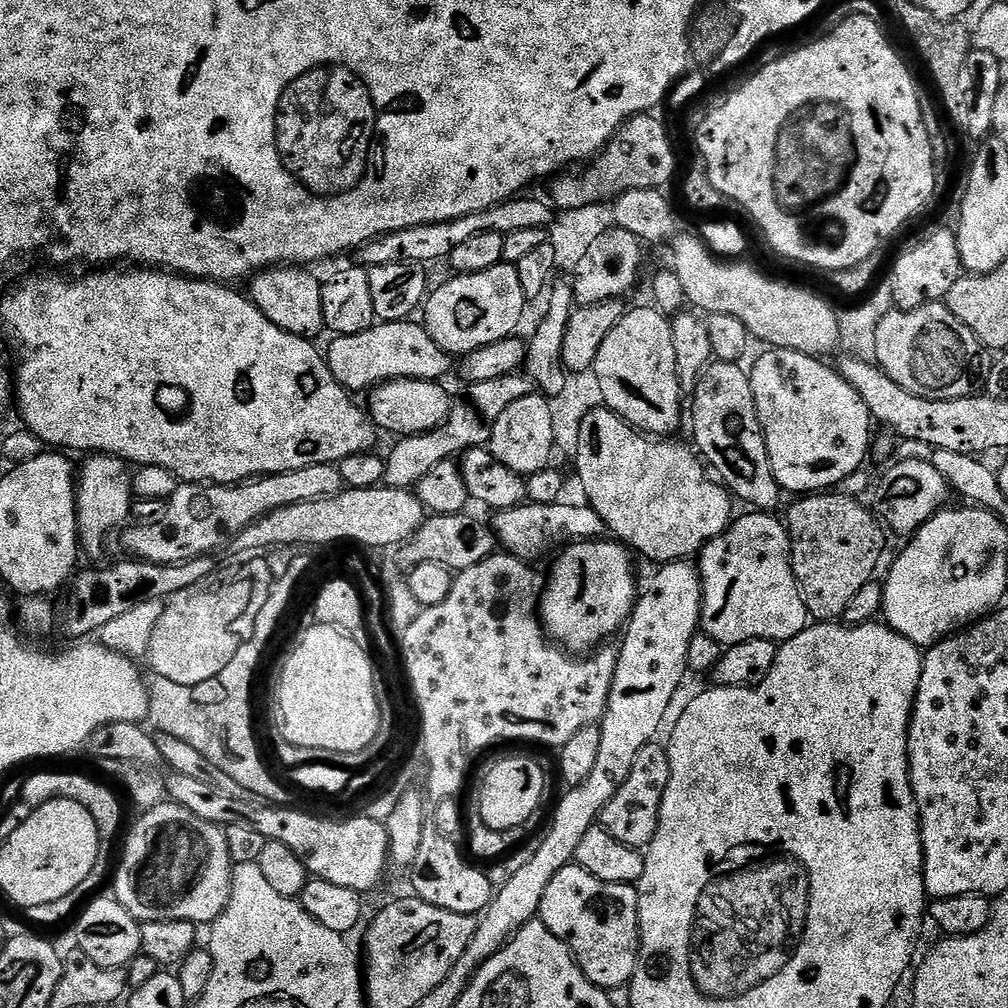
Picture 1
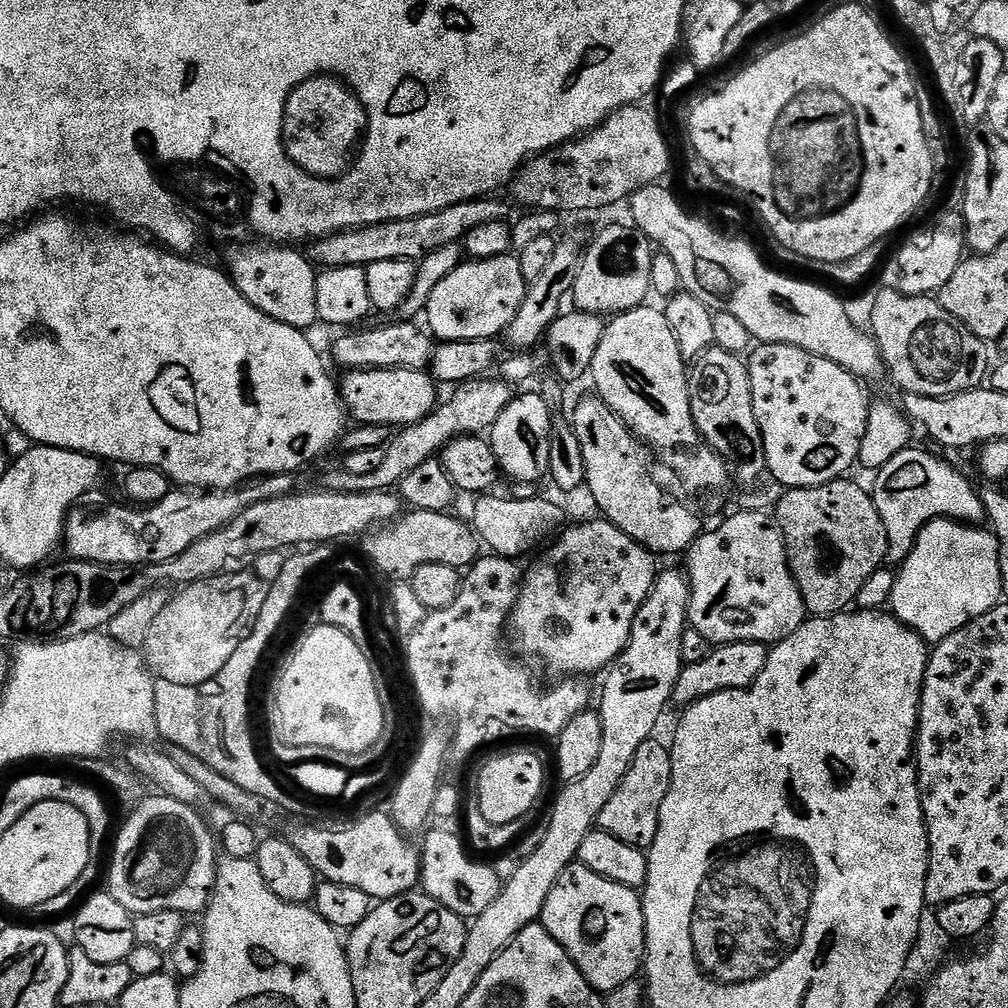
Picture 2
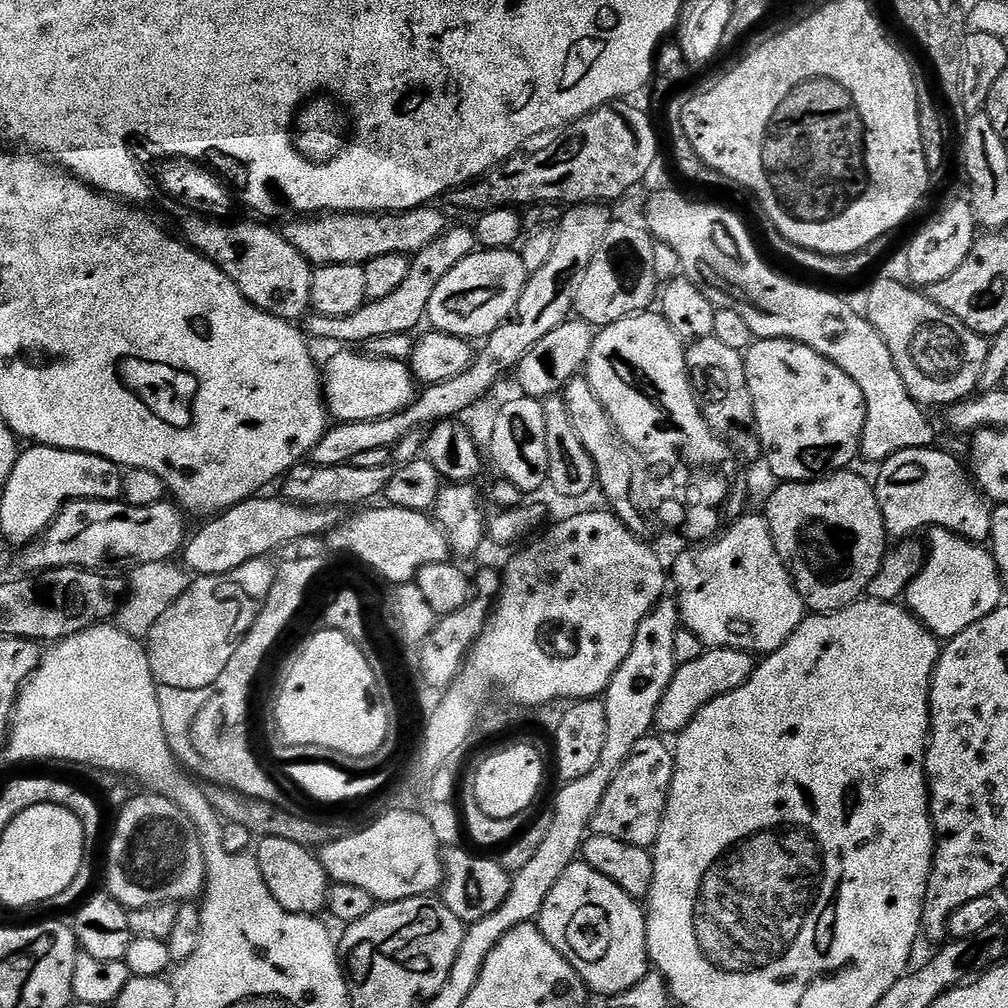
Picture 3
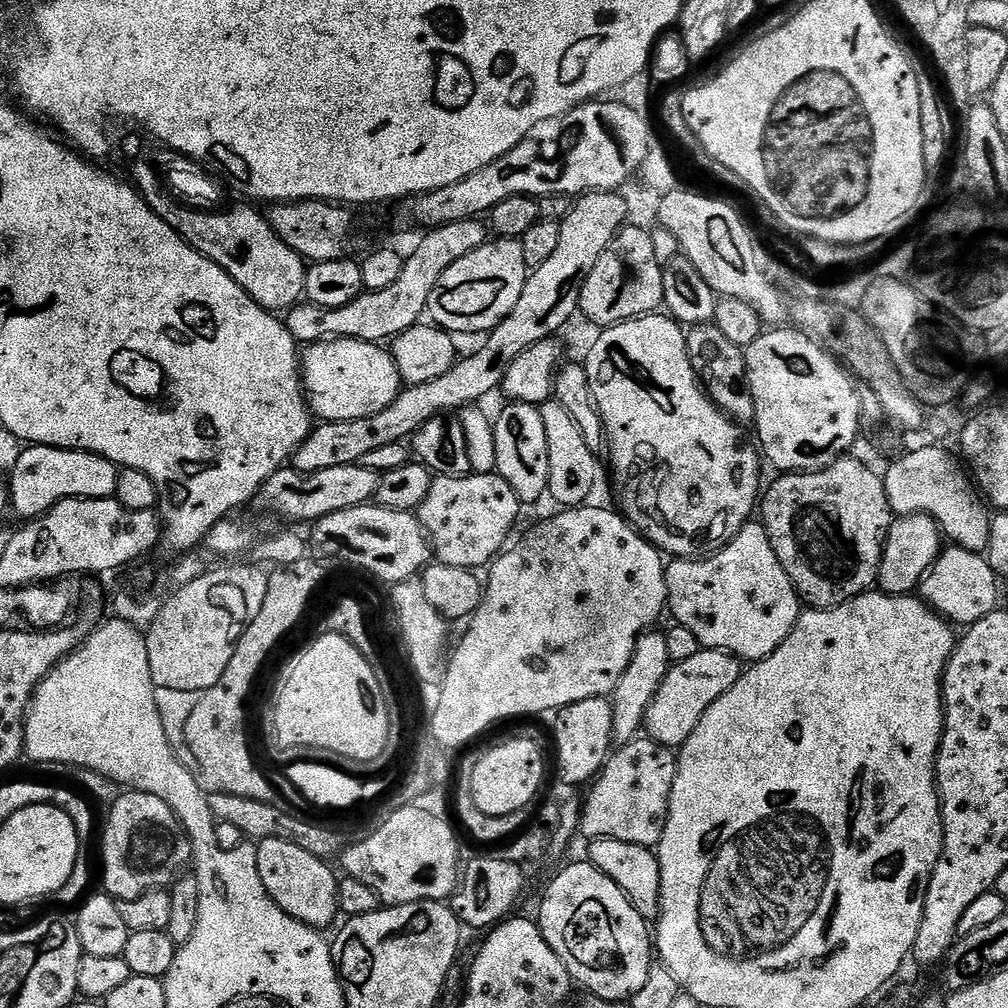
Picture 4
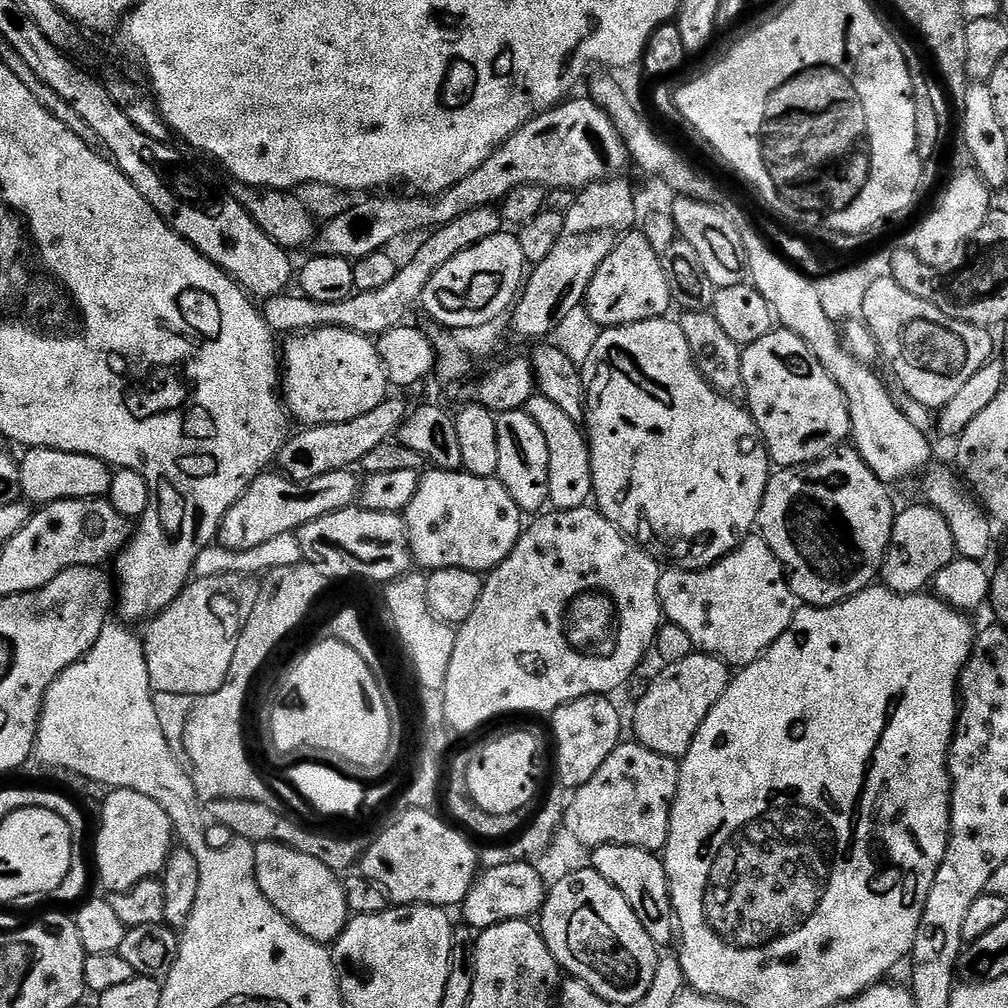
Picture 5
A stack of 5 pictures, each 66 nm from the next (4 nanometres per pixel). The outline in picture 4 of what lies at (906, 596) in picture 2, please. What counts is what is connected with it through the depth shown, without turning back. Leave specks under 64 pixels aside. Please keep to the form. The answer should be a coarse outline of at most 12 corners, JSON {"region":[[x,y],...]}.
{"region":[[948,546],[918,592],[953,625],[997,607],[981,553]]}

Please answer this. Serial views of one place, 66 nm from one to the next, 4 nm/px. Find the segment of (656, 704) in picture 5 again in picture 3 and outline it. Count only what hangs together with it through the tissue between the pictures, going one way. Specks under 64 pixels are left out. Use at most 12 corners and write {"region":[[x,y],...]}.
{"region":[[708,648],[679,665],[656,711],[679,734],[752,676],[753,653]]}

